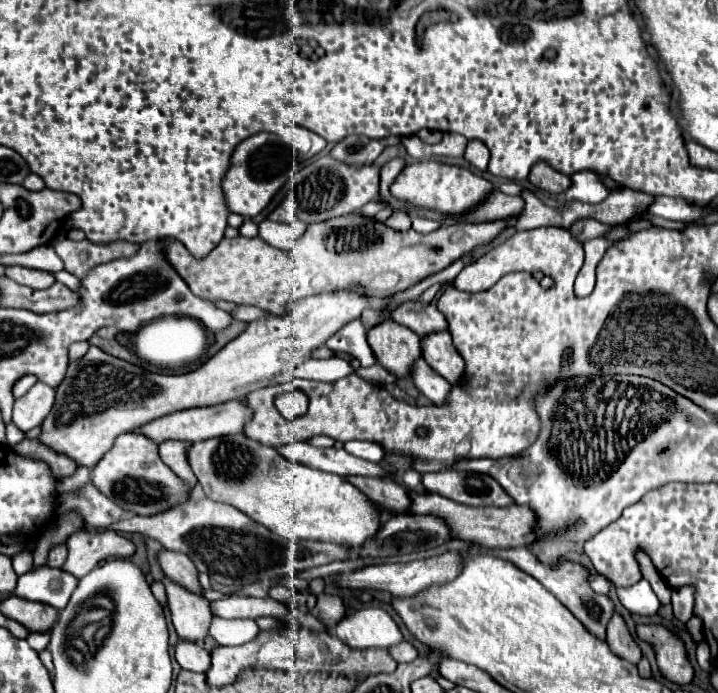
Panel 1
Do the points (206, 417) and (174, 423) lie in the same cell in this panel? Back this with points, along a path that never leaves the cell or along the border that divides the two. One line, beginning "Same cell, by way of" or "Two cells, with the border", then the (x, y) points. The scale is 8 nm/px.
Same cell, by way of (194, 413)

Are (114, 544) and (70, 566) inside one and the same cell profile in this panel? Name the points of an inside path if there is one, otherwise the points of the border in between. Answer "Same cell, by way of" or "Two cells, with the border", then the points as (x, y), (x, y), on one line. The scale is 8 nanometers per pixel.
Same cell, by way of (71, 566)

